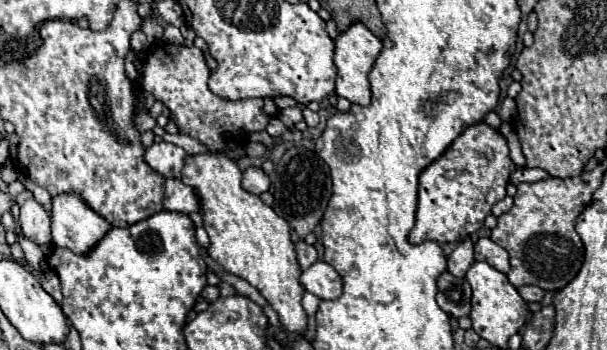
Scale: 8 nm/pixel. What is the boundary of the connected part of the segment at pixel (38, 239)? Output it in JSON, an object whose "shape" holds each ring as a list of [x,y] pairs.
{"shape":[[[30,198],[20,206],[20,230],[22,236],[32,240],[38,246],[50,244],[50,214],[44,210],[40,202]]]}

